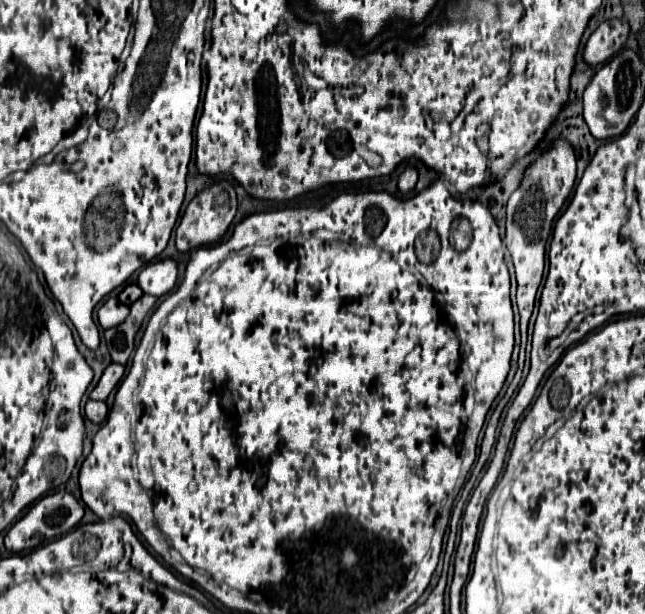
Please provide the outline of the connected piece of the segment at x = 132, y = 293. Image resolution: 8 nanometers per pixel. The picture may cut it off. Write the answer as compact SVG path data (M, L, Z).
M128 284L120 294L118 294L118 300L126 306L130 306L134 300L138 300L142 296L142 290L138 288L138 284Z

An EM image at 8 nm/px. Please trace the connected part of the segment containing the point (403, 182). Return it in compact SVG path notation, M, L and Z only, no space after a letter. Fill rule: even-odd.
M408 166L408 168L400 174L400 178L398 178L398 188L400 188L400 192L410 192L410 190L414 188L416 180L418 180L418 170L416 170L414 166Z

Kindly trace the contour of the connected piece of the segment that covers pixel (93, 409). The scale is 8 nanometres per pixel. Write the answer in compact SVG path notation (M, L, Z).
M88 400L86 406L84 406L84 414L86 414L86 418L88 418L90 422L94 422L94 424L102 424L104 418L106 418L106 414L108 414L108 408L106 408L104 402Z

